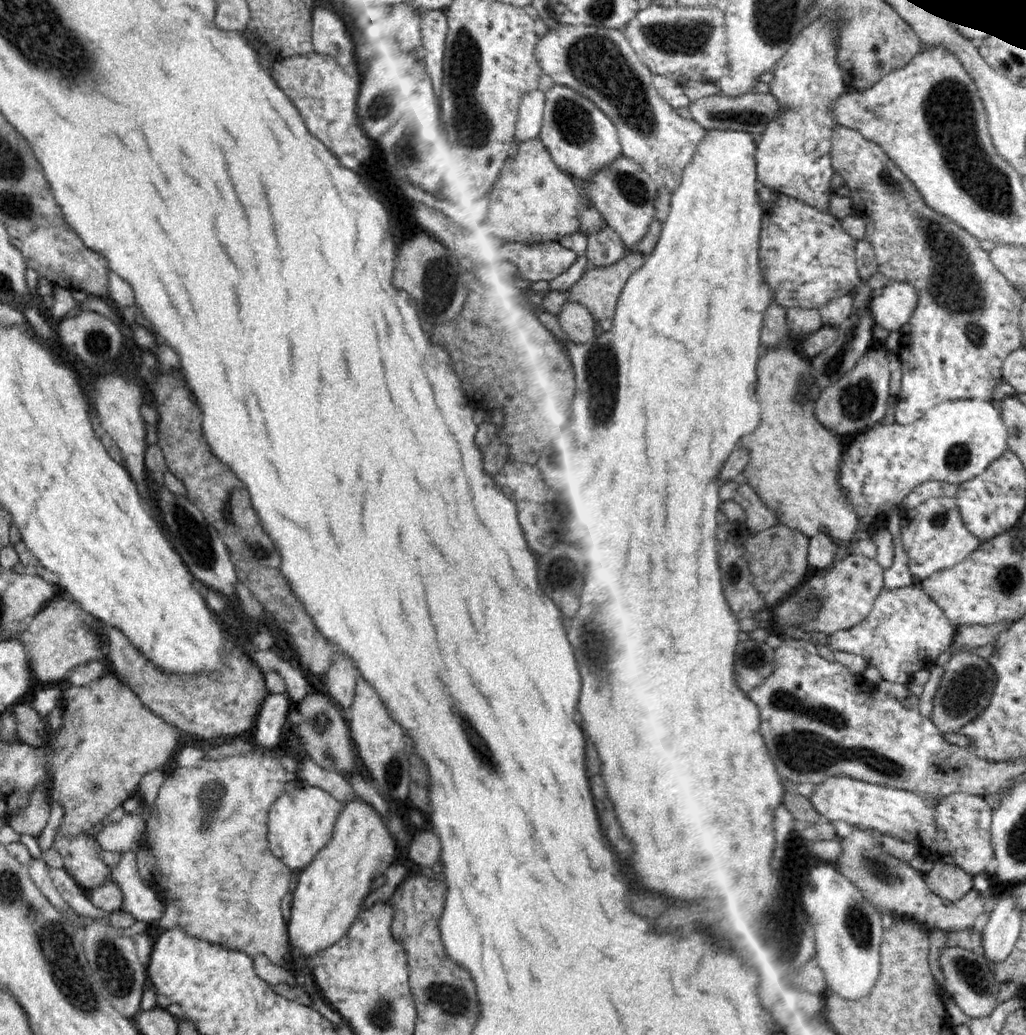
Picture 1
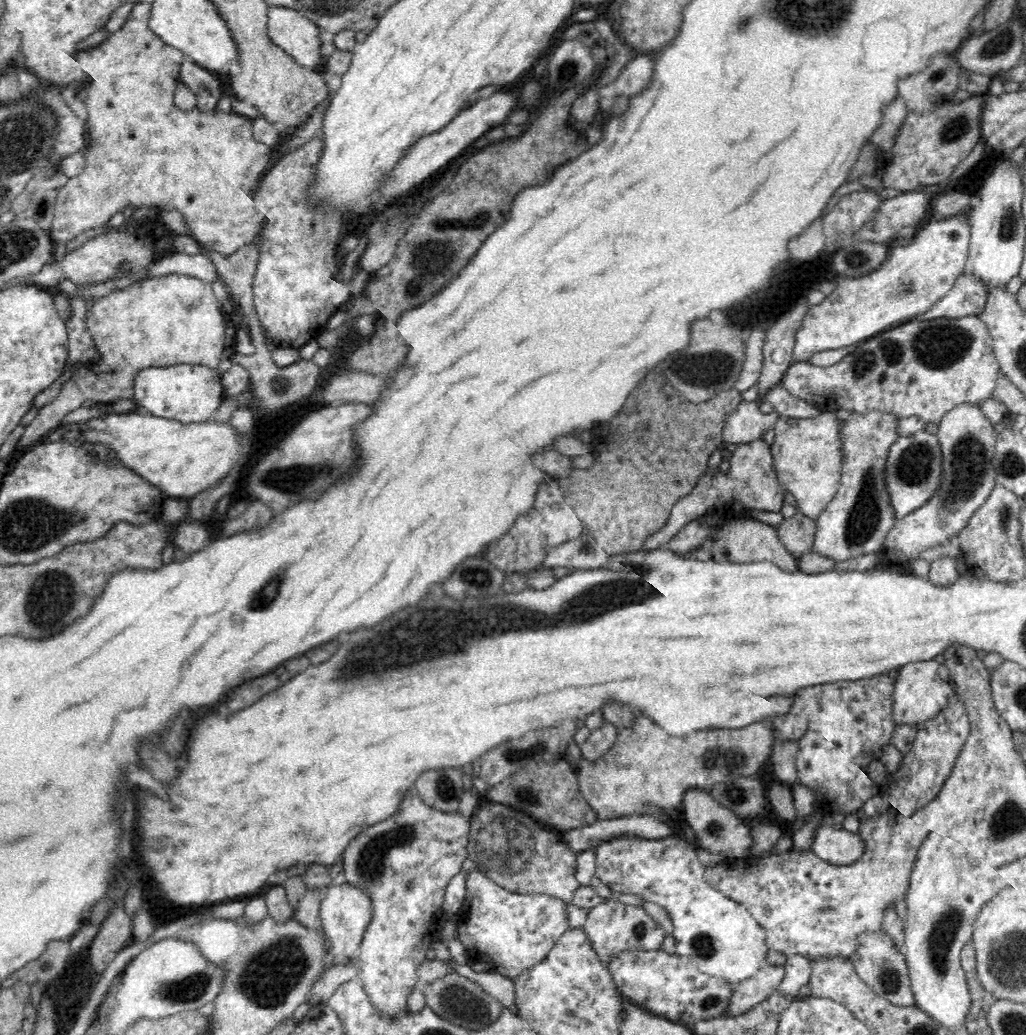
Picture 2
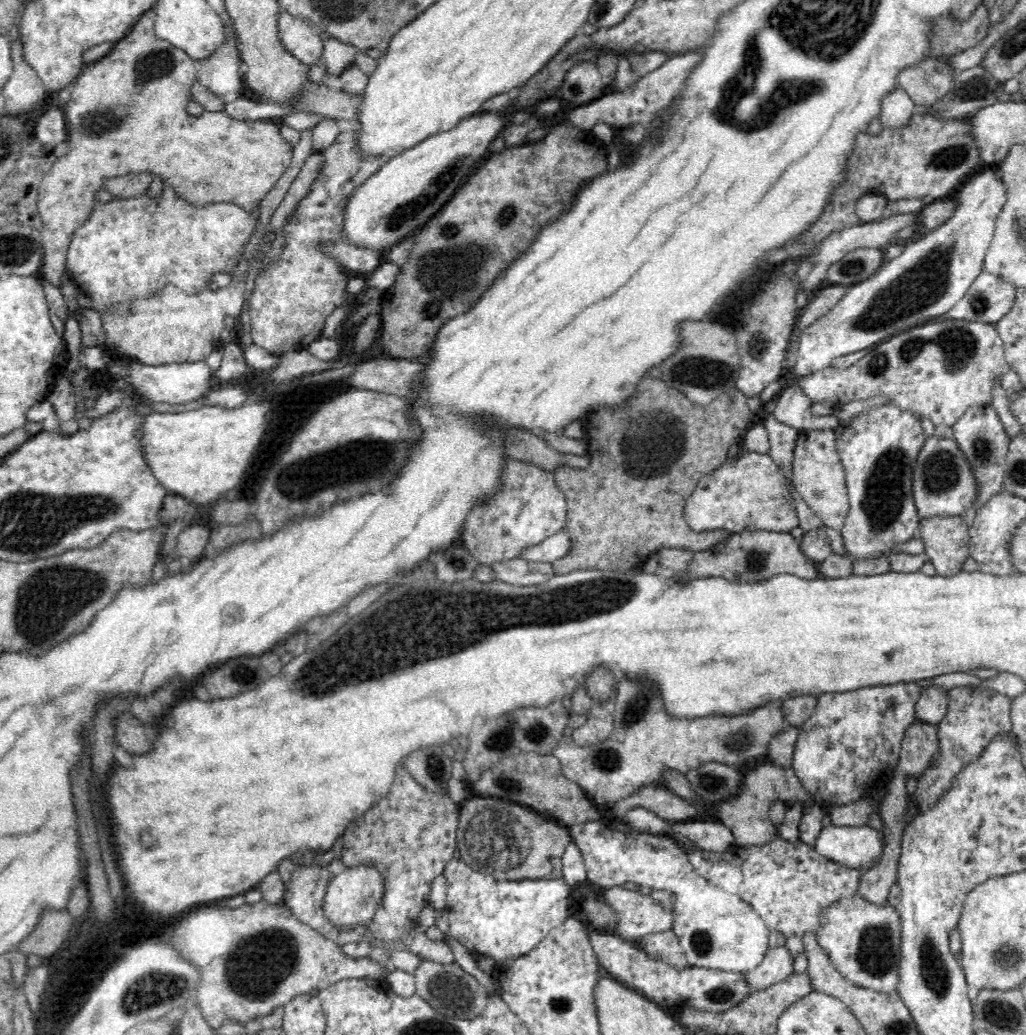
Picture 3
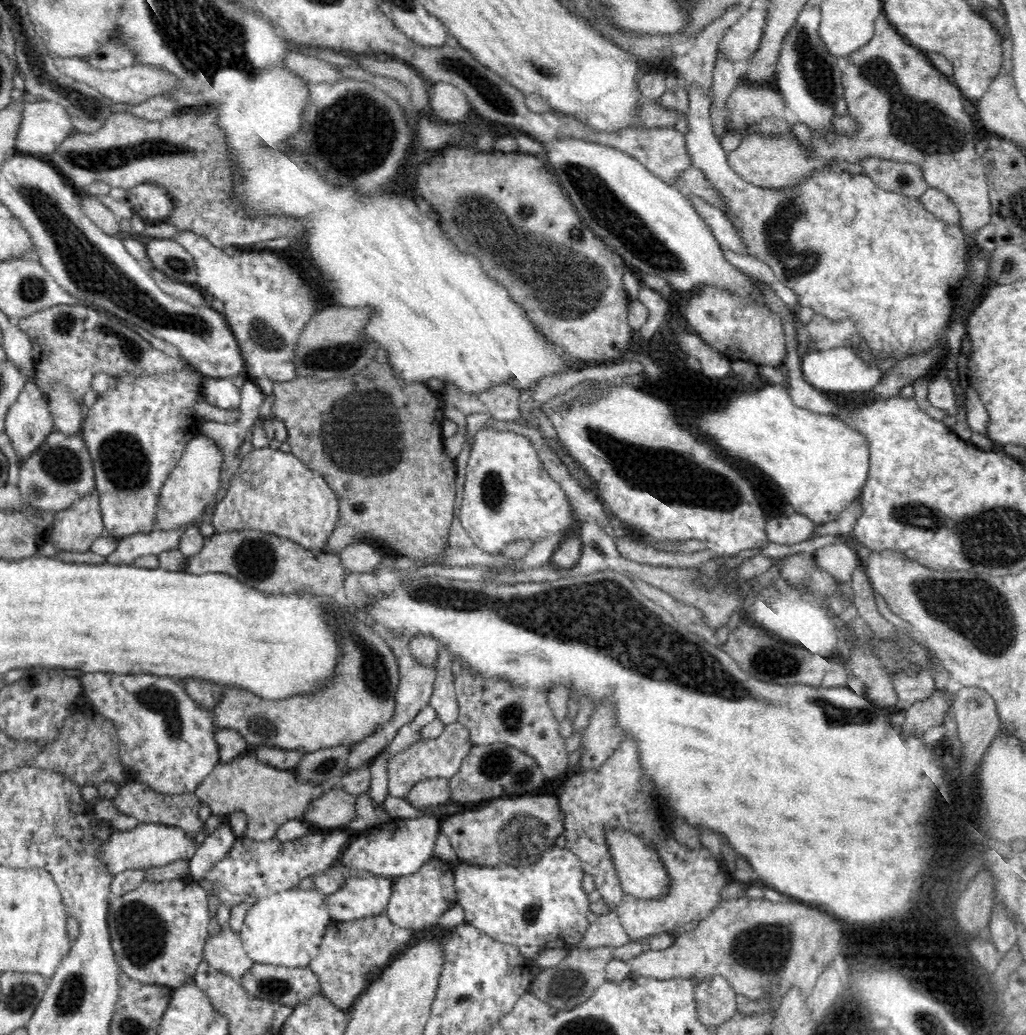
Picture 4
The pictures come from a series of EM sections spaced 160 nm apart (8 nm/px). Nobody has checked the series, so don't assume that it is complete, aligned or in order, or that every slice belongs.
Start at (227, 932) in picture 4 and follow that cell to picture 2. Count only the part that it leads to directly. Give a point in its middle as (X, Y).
(747, 994)

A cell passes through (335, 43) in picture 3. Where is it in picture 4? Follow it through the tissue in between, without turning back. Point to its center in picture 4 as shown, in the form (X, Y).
(848, 250)

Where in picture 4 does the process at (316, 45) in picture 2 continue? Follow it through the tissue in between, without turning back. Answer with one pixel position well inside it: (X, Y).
(739, 43)

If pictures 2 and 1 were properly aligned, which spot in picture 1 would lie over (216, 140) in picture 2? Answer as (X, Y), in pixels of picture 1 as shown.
(83, 705)

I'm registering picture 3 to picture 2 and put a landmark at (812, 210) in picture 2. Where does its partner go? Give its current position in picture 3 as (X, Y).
(821, 218)

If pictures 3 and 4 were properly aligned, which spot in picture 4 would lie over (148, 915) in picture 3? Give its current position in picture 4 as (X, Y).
(870, 908)

